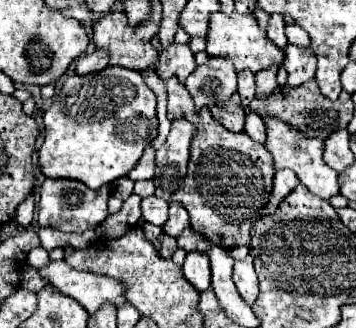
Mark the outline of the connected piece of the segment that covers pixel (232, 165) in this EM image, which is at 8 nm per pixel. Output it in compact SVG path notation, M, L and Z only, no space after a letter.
M164 79L164 85L168 89L168 119L172 121L186 115L198 129L190 147L188 175L178 191L172 193L172 201L182 203L190 213L192 229L216 245L224 249L248 245L250 231L264 215L264 205L270 199L270 187L276 173L270 151L266 151L264 145L254 143L246 133L226 131L208 109L204 109L204 113L194 113L192 97L178 79Z

